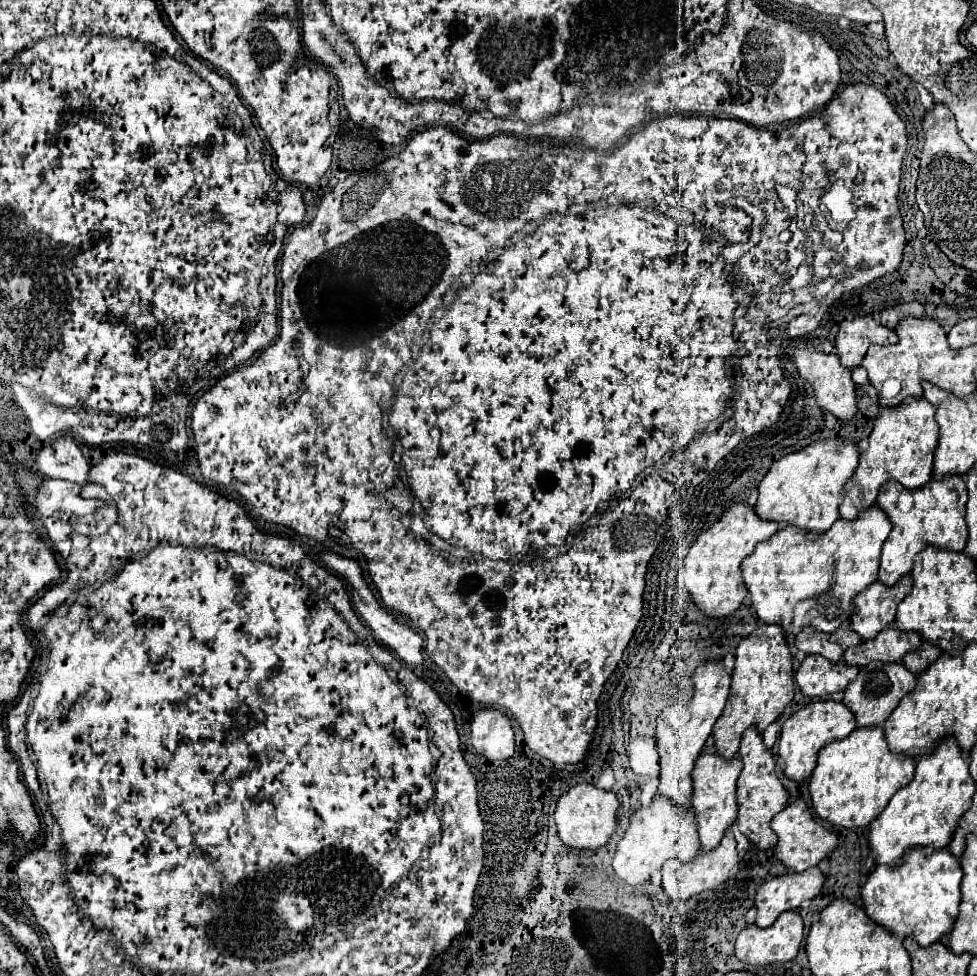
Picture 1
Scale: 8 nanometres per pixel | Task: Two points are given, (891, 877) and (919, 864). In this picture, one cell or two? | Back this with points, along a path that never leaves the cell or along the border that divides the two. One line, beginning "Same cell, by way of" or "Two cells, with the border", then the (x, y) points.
Same cell, by way of (895, 885)

